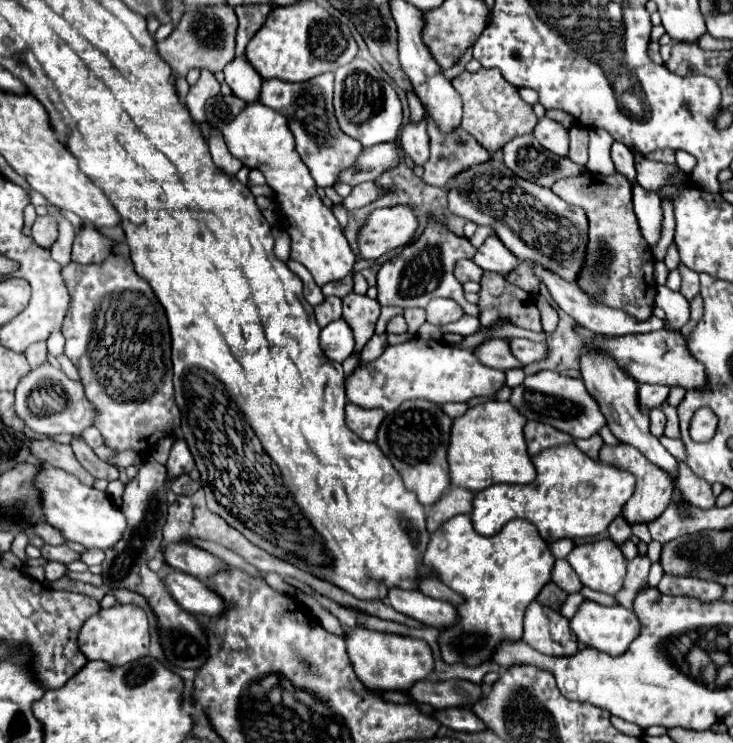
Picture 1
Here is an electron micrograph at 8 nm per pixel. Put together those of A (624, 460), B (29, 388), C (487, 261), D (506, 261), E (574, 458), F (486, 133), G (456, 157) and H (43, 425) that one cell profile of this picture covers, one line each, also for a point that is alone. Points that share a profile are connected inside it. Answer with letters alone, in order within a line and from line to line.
A
B H
C D
E
F
G

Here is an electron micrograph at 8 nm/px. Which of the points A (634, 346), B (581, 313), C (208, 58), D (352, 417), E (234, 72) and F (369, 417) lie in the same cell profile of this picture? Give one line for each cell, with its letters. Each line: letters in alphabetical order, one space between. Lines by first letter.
A
B
C
D F
E

